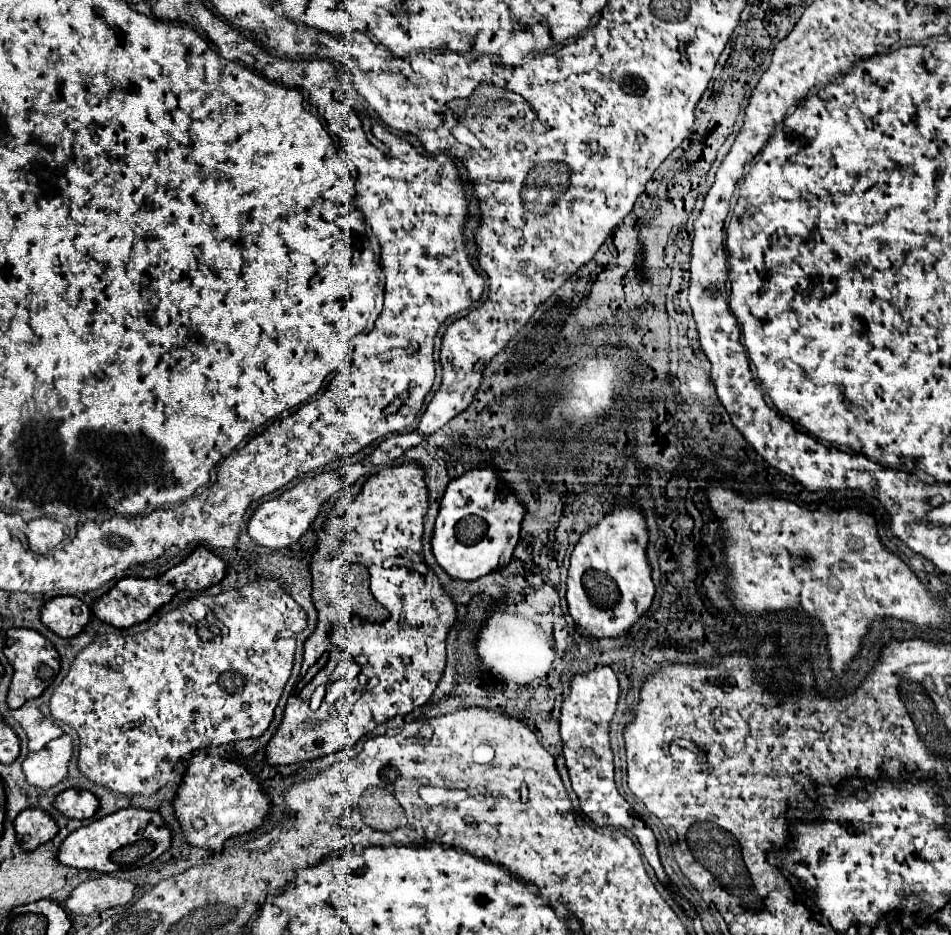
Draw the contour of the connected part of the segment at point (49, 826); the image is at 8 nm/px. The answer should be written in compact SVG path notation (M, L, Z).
M25 809L15 819L15 831L25 851L33 851L35 847L51 841L57 835L55 819L43 809Z

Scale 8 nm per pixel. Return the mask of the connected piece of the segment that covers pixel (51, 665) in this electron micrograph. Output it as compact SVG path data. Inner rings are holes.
M9 629L7 639L9 641L7 641L3 653L7 655L9 663L15 669L15 675L13 675L13 681L11 681L11 687L9 687L9 695L7 695L7 703L9 703L11 709L19 709L19 705L23 705L29 699L37 699L53 683L53 679L59 673L61 657L59 657L55 645L37 631Z

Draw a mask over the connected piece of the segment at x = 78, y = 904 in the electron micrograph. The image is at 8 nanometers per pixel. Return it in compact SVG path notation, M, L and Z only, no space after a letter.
M101 875L99 879L89 879L73 889L65 901L65 909L73 915L91 915L95 911L105 911L129 903L135 895L135 889L137 885L133 881Z

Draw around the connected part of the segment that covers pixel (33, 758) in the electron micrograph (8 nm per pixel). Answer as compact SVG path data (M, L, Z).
M61 735L37 753L29 753L23 761L23 773L29 785L51 789L69 775L69 761L73 757L73 737Z

